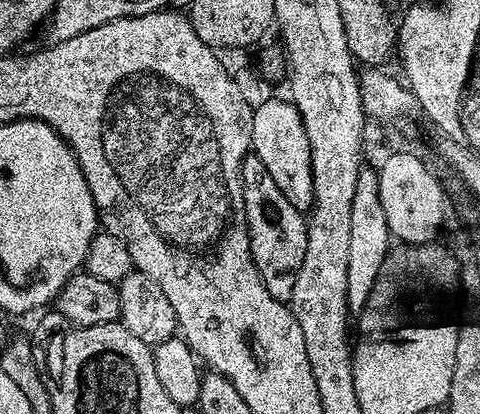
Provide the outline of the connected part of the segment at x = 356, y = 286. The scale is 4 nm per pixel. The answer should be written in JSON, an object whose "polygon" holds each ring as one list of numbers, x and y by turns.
{"polygon":[[362,168,355,183,355,199,351,199,351,251,347,259,347,303,350,314,365,312,365,305,377,282,377,276,390,256,391,234,387,227,387,215,383,215,383,203,379,199,378,174]]}

